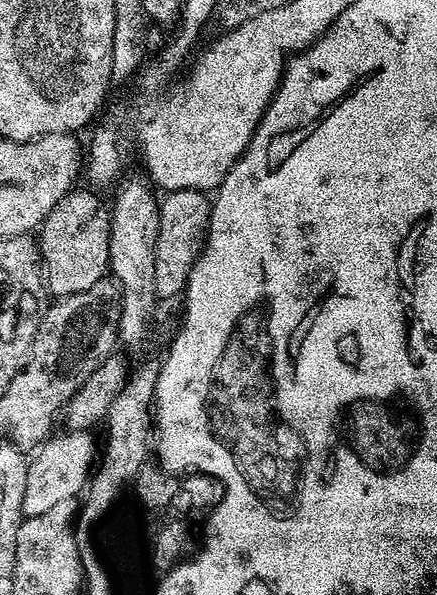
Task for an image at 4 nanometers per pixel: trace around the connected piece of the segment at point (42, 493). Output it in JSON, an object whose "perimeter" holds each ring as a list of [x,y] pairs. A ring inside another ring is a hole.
{"perimeter":[[[73,429],[62,439],[46,440],[30,460],[27,475],[27,490],[24,491],[24,514],[35,517],[47,511],[60,510],[63,503],[86,490],[89,476],[97,457],[90,432]],[[93,461],[93,462],[92,462]]]}

